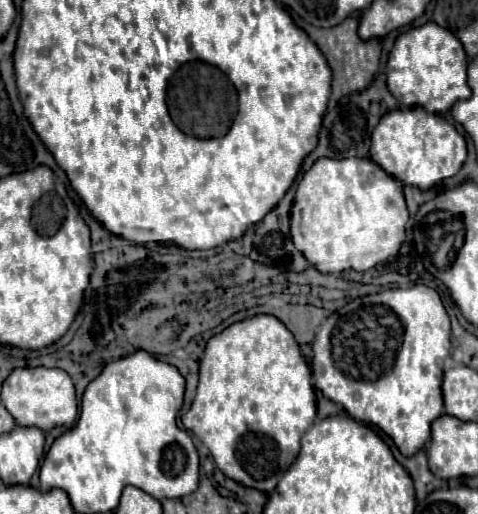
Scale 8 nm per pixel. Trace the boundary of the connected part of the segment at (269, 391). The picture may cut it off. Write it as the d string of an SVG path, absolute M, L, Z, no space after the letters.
M258 314L258 316L252 316L252 318L240 320L240 322L234 322L232 326L228 326L220 334L214 334L208 340L206 350L204 350L204 356L200 360L200 382L198 382L198 390L196 390L196 396L192 400L190 410L182 416L182 424L184 424L186 430L192 430L206 444L206 448L210 450L210 454L216 460L216 466L228 478L232 478L232 480L236 480L236 482L240 482L244 486L250 486L250 488L256 488L256 490L262 490L262 492L270 494L276 488L276 484L282 478L282 474L292 466L292 462L300 454L300 438L308 430L308 426L312 426L314 418L316 418L316 394L314 394L314 388L312 388L312 382L310 382L310 368L308 368L306 360L300 354L300 346L294 340L294 334L276 316L272 316L272 314Z

